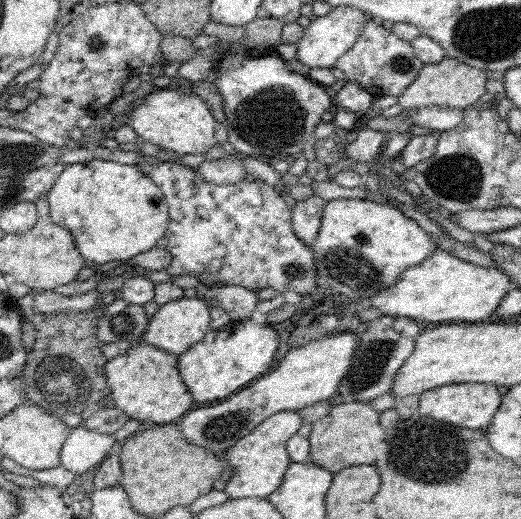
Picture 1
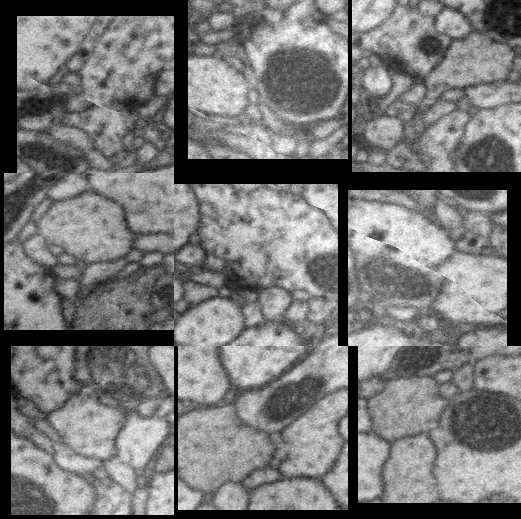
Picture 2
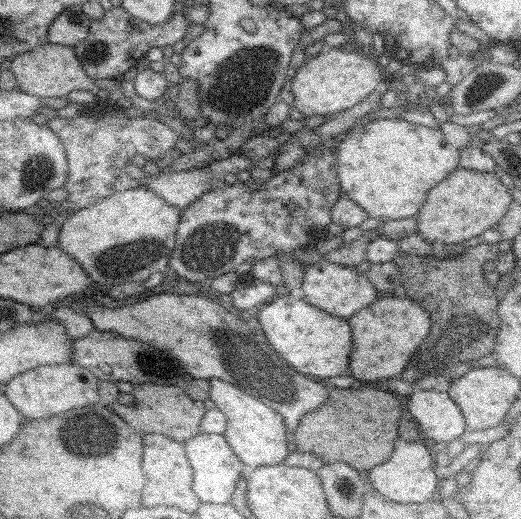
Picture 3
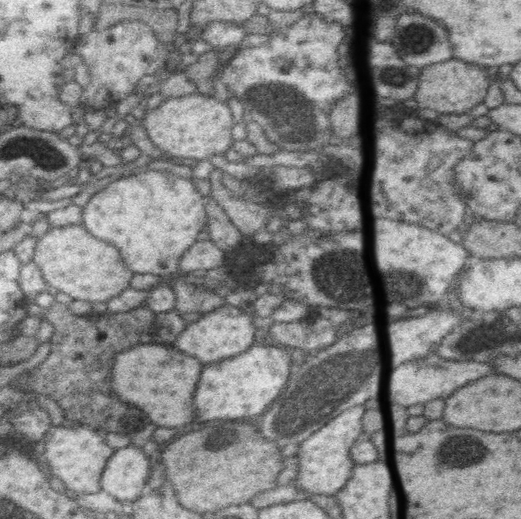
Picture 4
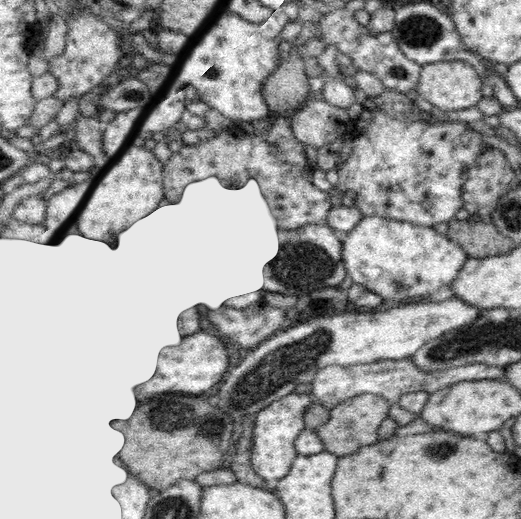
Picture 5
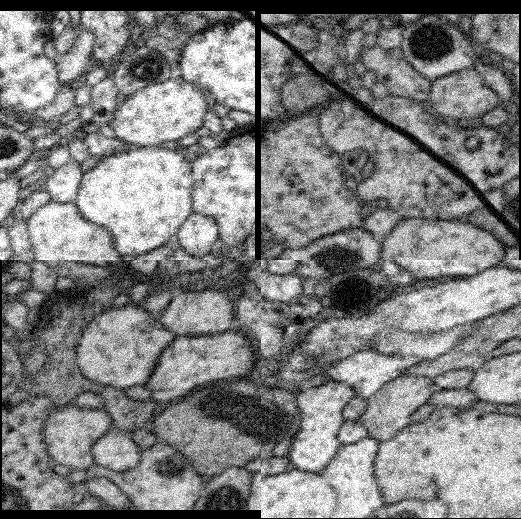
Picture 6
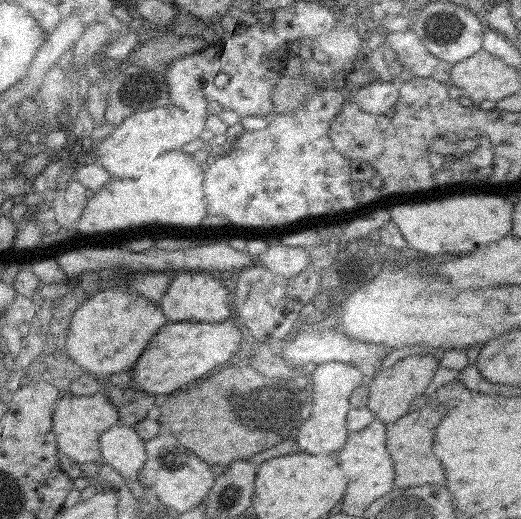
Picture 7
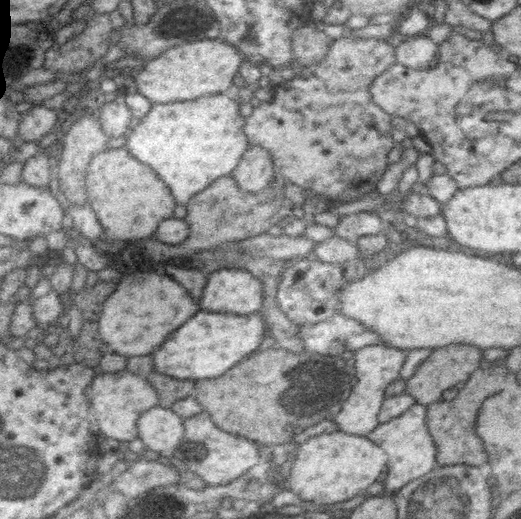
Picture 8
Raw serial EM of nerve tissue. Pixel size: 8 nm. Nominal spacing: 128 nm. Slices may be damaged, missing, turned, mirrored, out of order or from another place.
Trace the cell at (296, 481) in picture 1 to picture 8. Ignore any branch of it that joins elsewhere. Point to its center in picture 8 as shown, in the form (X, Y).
(412, 453)

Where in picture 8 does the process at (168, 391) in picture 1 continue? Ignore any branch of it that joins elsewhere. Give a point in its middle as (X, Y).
(136, 321)

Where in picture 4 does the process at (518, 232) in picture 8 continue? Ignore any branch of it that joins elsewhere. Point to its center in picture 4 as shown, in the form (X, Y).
(391, 261)

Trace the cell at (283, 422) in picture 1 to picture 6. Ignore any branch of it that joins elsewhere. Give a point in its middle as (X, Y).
(322, 408)

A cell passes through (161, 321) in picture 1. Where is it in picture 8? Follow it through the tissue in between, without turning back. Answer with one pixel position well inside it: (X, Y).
(233, 291)

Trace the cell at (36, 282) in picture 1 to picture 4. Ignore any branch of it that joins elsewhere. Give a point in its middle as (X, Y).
(74, 261)

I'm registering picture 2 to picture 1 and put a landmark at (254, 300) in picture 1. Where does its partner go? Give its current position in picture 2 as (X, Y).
(283, 302)

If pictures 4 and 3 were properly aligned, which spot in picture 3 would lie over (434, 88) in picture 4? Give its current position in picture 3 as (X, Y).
(60, 68)

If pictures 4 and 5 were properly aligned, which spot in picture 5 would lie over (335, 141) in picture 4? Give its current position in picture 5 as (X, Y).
(281, 128)

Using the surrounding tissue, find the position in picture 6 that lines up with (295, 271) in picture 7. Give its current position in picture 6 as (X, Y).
(297, 294)

